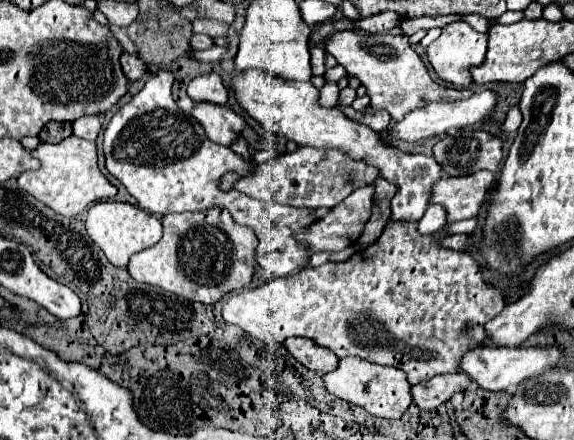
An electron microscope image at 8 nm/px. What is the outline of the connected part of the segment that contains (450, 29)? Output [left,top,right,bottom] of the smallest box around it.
[426,21,486,87]

